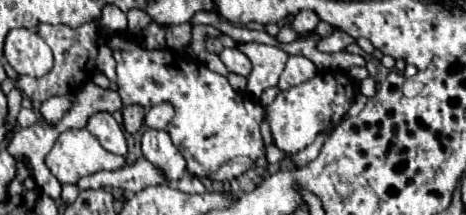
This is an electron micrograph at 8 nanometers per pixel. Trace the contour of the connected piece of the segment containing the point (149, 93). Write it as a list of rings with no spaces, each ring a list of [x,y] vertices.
[[[126,34],[112,36],[108,44],[116,58],[118,94],[124,104],[170,102],[174,106],[176,114],[166,130],[184,154],[190,174],[210,180],[230,180],[244,174],[264,154],[264,140],[260,136],[264,108],[236,92],[224,76],[184,56],[176,58],[170,50],[144,50],[136,38],[130,40]]]

